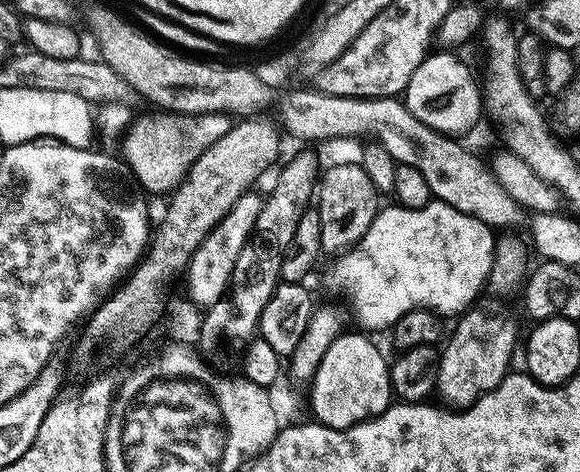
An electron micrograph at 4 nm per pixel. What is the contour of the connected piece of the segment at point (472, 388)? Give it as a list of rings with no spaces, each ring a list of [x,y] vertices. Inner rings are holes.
[[[470,308],[457,319],[454,331],[449,331],[438,359],[437,393],[447,398],[454,408],[465,408],[478,398],[483,398],[489,390],[495,390],[511,373],[510,361],[514,349],[519,349],[518,326],[506,314],[494,310]]]

